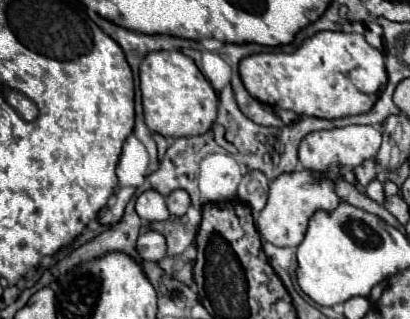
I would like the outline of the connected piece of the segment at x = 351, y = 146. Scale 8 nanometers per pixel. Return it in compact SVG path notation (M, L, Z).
M344 126L344 128L332 128L332 130L318 130L302 138L298 156L304 168L314 172L326 172L326 170L340 172L346 182L362 190L358 180L352 176L354 168L362 164L366 158L374 158L380 150L380 142L382 142L382 130L376 126Z

